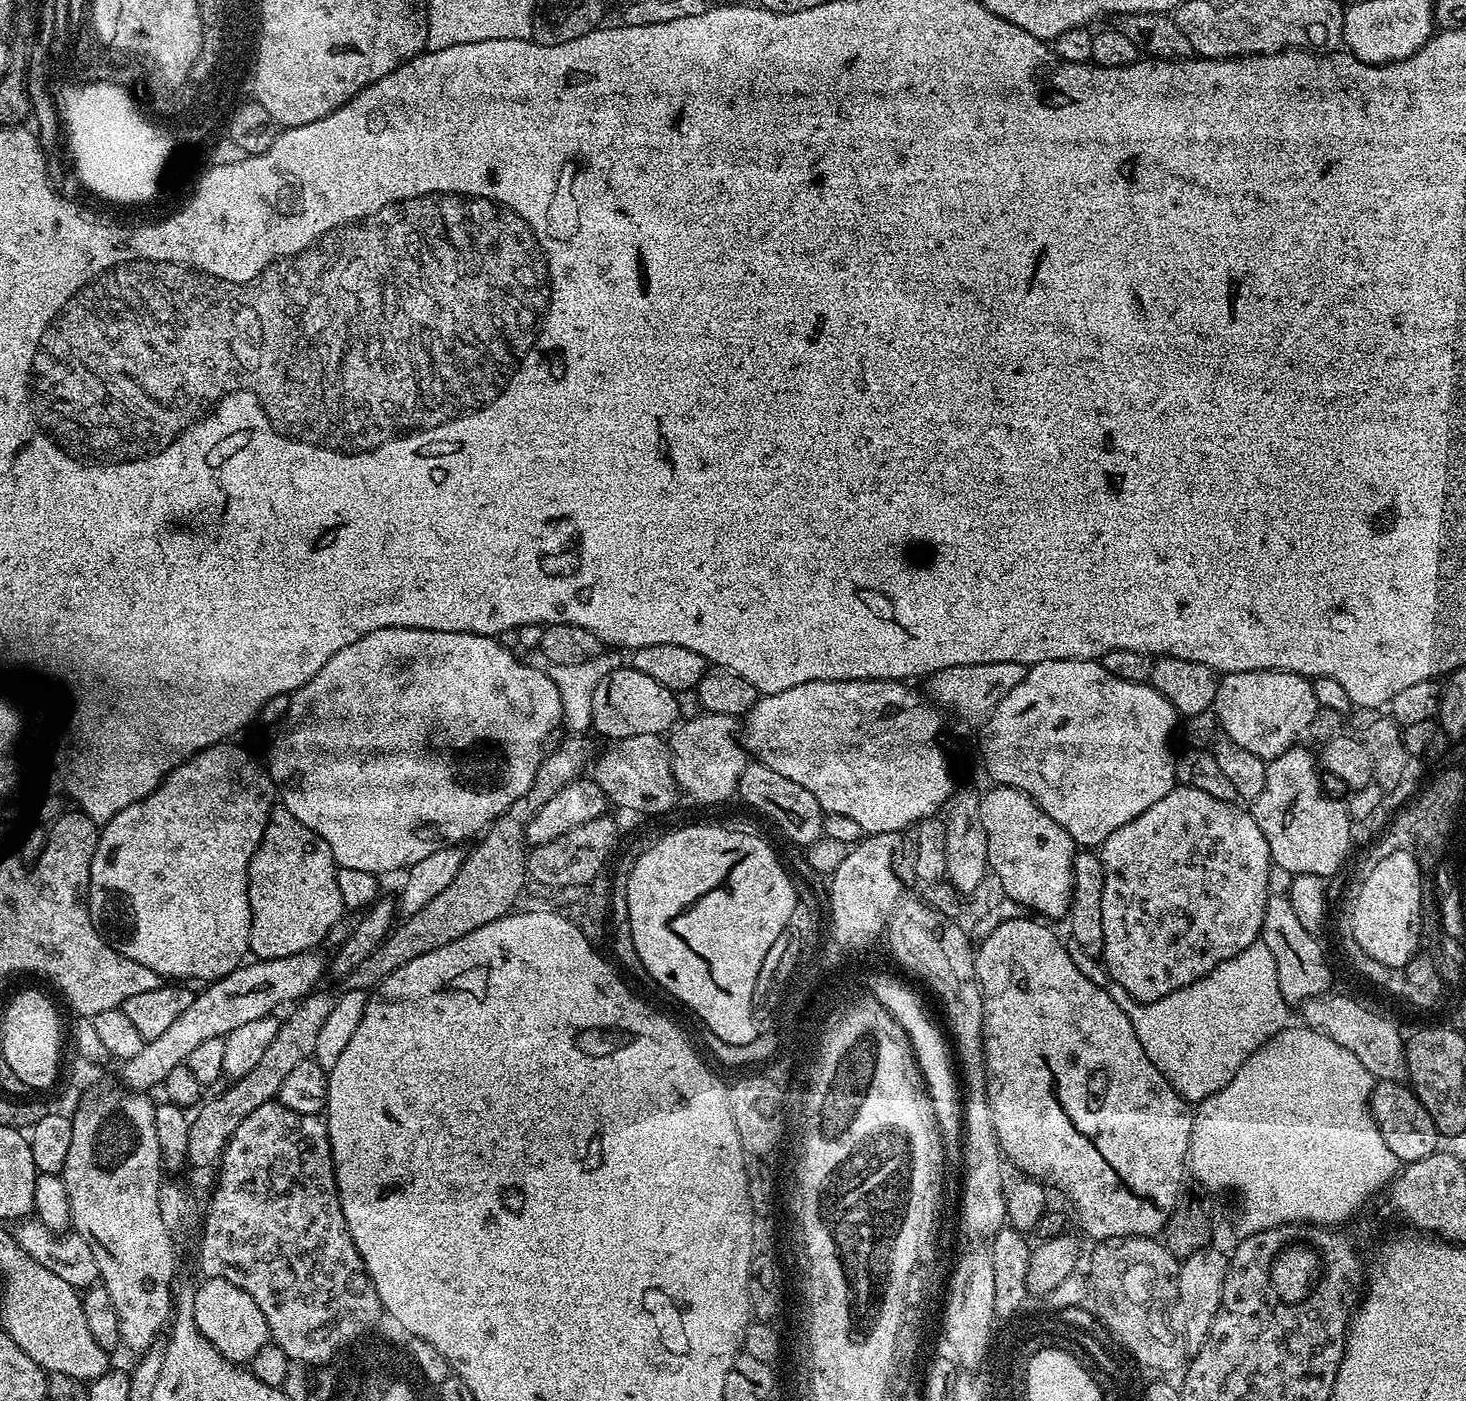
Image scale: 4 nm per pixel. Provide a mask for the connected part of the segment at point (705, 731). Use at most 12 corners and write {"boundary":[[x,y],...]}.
{"boundary":[[713,712],[671,733],[677,789],[735,797],[750,762],[737,721]]}

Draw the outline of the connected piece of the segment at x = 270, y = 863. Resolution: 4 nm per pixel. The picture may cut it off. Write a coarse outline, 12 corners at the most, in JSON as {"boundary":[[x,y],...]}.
{"boundary":[[273,807],[248,951],[311,952],[346,912],[334,854]]}

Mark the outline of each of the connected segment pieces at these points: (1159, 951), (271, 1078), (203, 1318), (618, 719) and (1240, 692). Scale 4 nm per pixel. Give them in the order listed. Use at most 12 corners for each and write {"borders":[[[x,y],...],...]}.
{"borders":[[[1185,784],[1099,845],[1144,1004],[1260,939],[1270,846]],[[309,992],[280,1020],[258,1066],[195,1109],[187,1163],[219,1165],[246,1114],[276,1100],[315,1057],[337,1001]],[[234,1282],[197,1287],[196,1328],[247,1365],[270,1340],[258,1302]],[[621,666],[593,696],[592,728],[609,741],[668,734],[677,693]],[[1229,672],[1219,731],[1266,762],[1317,707],[1297,672]]]}

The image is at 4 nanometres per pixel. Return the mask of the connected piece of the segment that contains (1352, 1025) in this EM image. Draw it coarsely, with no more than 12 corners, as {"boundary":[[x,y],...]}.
{"boundary":[[1352,996],[1302,1006],[1376,1080],[1408,1080],[1405,1037]]}

